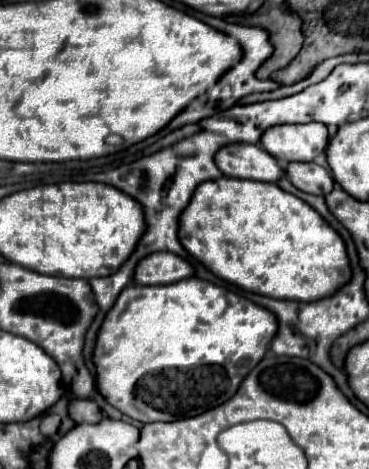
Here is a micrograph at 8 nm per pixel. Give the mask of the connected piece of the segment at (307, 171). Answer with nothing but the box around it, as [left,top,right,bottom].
[286,161,334,197]

